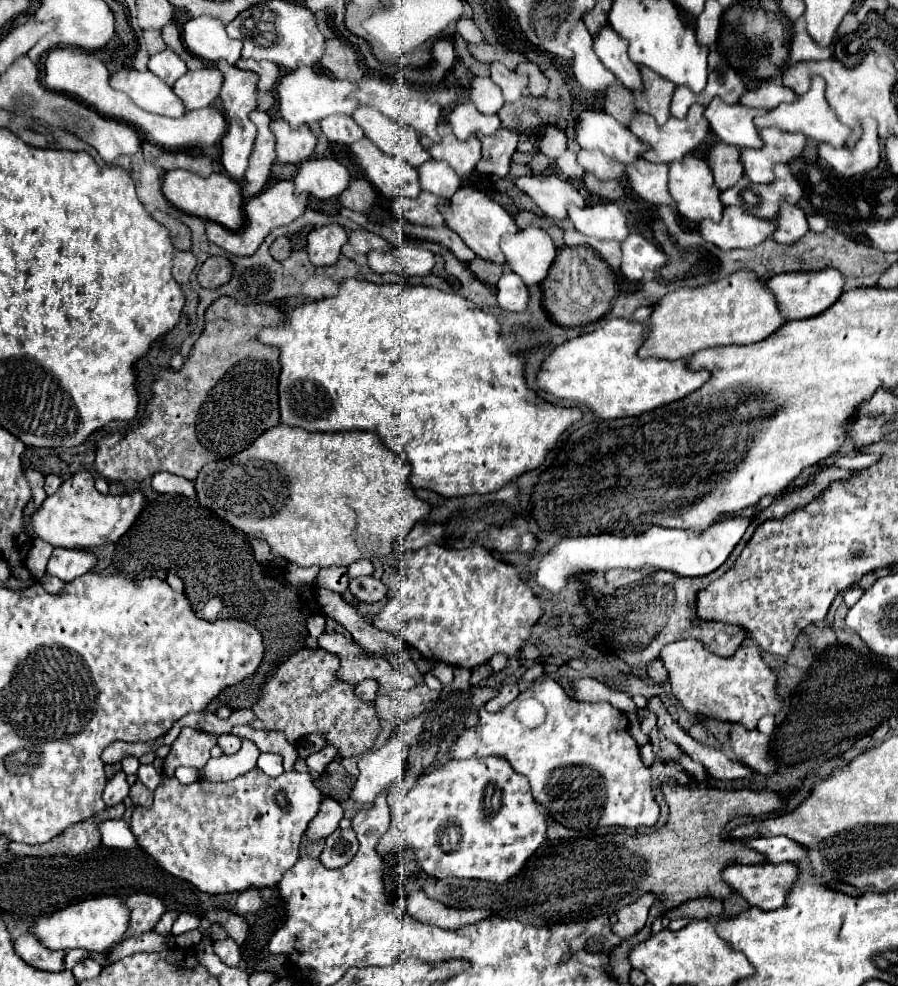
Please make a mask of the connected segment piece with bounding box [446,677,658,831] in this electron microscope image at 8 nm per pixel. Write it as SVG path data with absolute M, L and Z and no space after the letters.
M546 677L524 689L502 711L490 713L480 709L480 721L476 727L458 733L456 741L448 749L448 761L470 757L506 757L514 771L526 775L534 801L540 803L554 821L570 829L594 829L604 825L618 827L652 827L658 821L658 805L650 789L650 769L640 759L640 749L634 737L628 733L628 717L610 703L586 703L566 695L564 687Z

